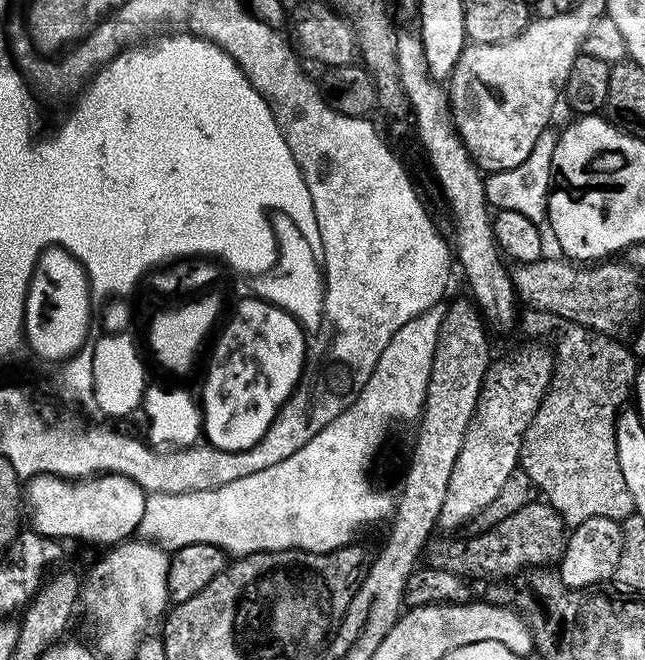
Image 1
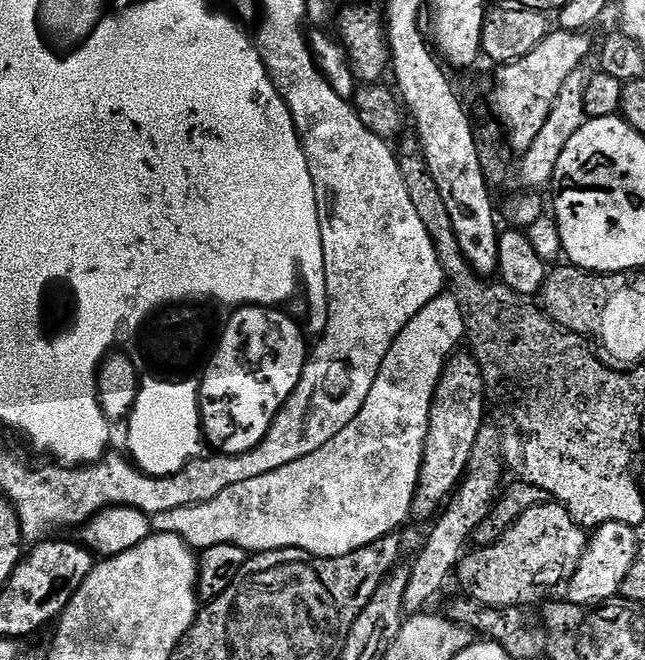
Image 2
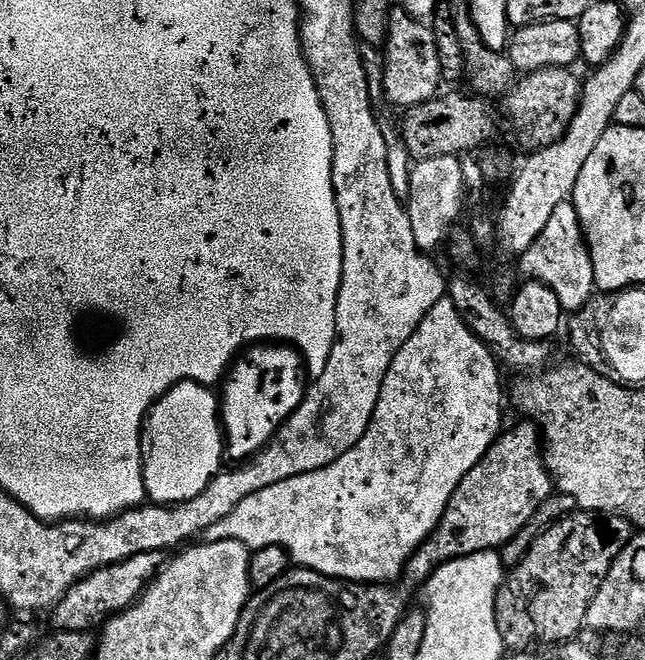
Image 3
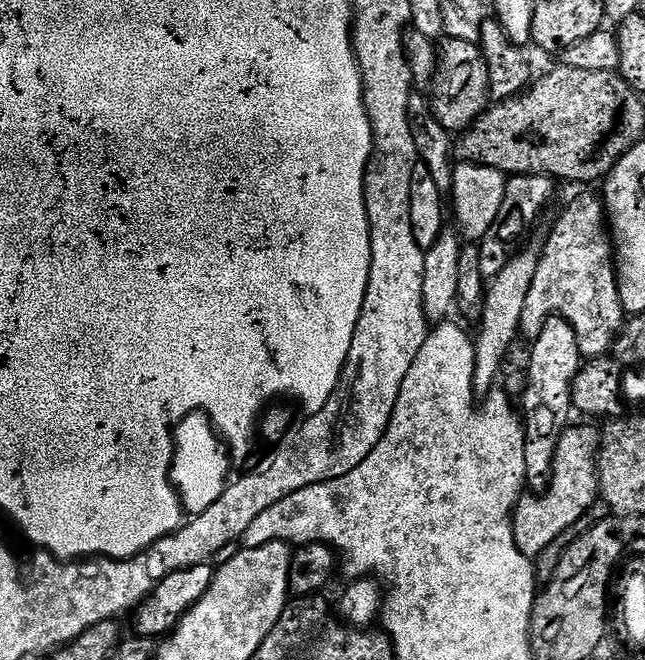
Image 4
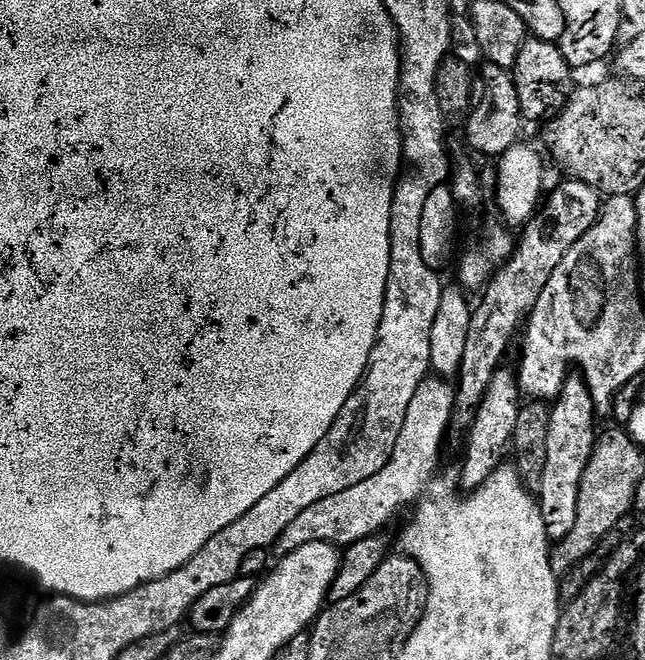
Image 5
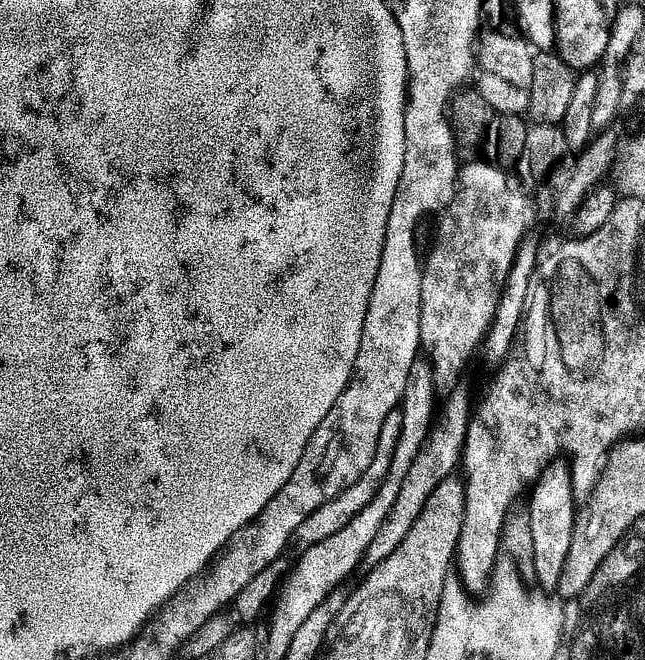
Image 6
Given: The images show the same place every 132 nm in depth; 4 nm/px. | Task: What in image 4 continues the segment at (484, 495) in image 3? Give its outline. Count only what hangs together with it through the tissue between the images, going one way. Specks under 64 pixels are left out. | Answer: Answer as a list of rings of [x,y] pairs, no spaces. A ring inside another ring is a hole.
[[[573,426],[565,427],[563,432],[560,435],[560,439],[556,444],[556,450],[554,455],[551,457],[550,462],[552,462],[552,485],[548,488],[548,493],[545,494],[544,500],[539,500],[536,496],[531,496],[531,494],[525,495],[523,499],[521,499],[520,503],[516,505],[516,510],[514,513],[514,527],[516,529],[516,542],[520,546],[521,552],[524,553],[525,556],[529,558],[536,558],[536,555],[539,554],[543,548],[548,548],[552,543],[555,542],[556,539],[559,538],[560,535],[563,534],[567,528],[572,528],[576,523],[579,522],[580,519],[583,518],[584,515],[587,514],[588,511],[591,510],[592,507],[595,506],[596,500],[598,504],[598,497],[601,495],[600,490],[600,474],[598,471],[598,455],[596,456],[596,451],[601,451],[602,448],[602,436],[599,436],[598,433],[595,432],[592,428],[572,428]]]

